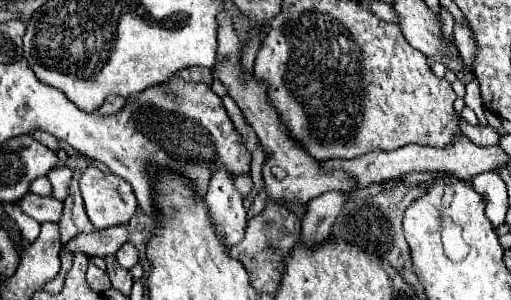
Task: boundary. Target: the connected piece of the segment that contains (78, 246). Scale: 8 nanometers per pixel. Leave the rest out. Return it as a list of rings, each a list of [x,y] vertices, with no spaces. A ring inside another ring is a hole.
[[[114,225],[110,229],[102,231],[92,231],[88,235],[78,235],[70,243],[64,245],[64,249],[72,253],[84,253],[84,255],[116,255],[116,251],[128,241],[128,225]]]

